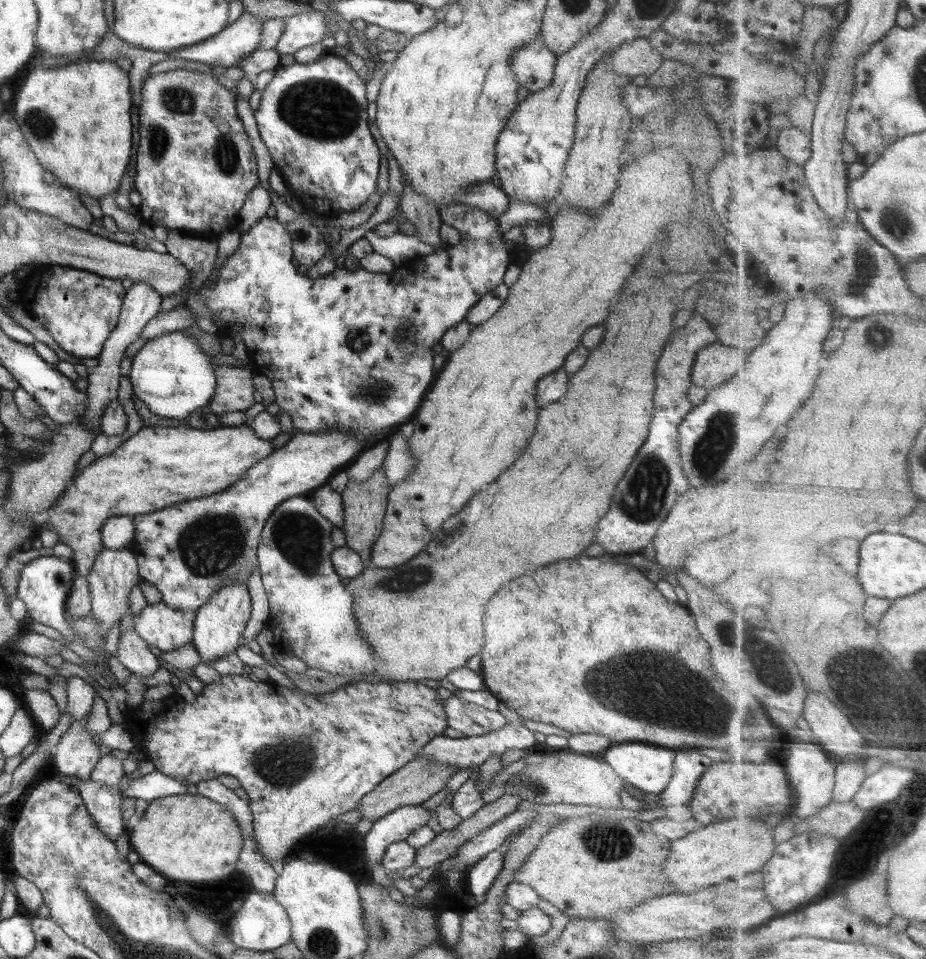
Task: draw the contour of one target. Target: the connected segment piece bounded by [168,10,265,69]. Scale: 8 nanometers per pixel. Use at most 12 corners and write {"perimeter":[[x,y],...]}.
{"perimeter":[[246,10],[204,42],[170,58],[239,67],[262,42],[261,17]]}

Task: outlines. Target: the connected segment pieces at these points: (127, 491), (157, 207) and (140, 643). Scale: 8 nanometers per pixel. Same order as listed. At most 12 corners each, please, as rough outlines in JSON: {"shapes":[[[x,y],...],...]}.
{"shapes":[[[247,423],[143,426],[45,524],[87,577],[110,516],[230,487],[276,451]],[[150,74],[144,224],[220,234],[259,184],[217,76]],[[133,630],[119,636],[116,658],[130,672],[152,676],[162,666]]]}

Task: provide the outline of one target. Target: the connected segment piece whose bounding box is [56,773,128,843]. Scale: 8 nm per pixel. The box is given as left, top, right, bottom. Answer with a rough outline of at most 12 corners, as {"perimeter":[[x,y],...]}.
{"perimeter":[[56,777],[79,791],[90,817],[112,842],[128,833],[120,790]]}

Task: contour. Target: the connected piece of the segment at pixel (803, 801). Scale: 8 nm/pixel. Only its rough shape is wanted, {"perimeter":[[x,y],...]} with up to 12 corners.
{"perimeter":[[811,730],[784,763],[802,821],[834,802],[837,766]]}

